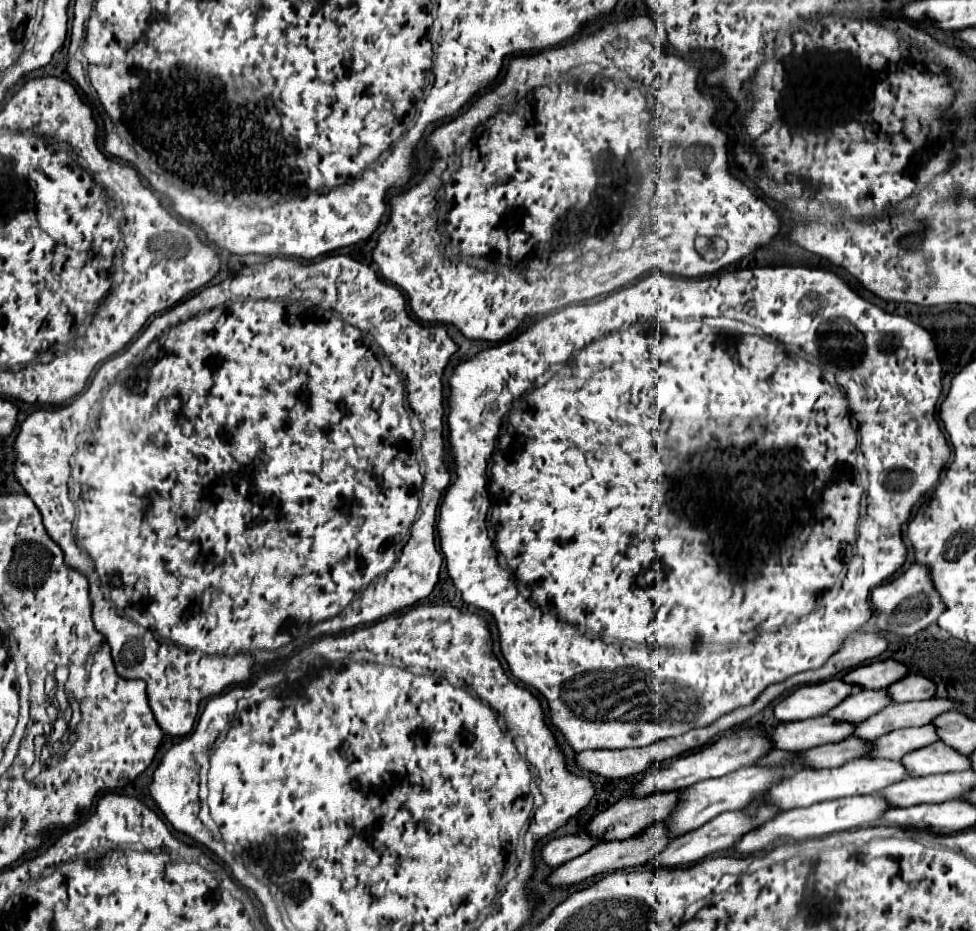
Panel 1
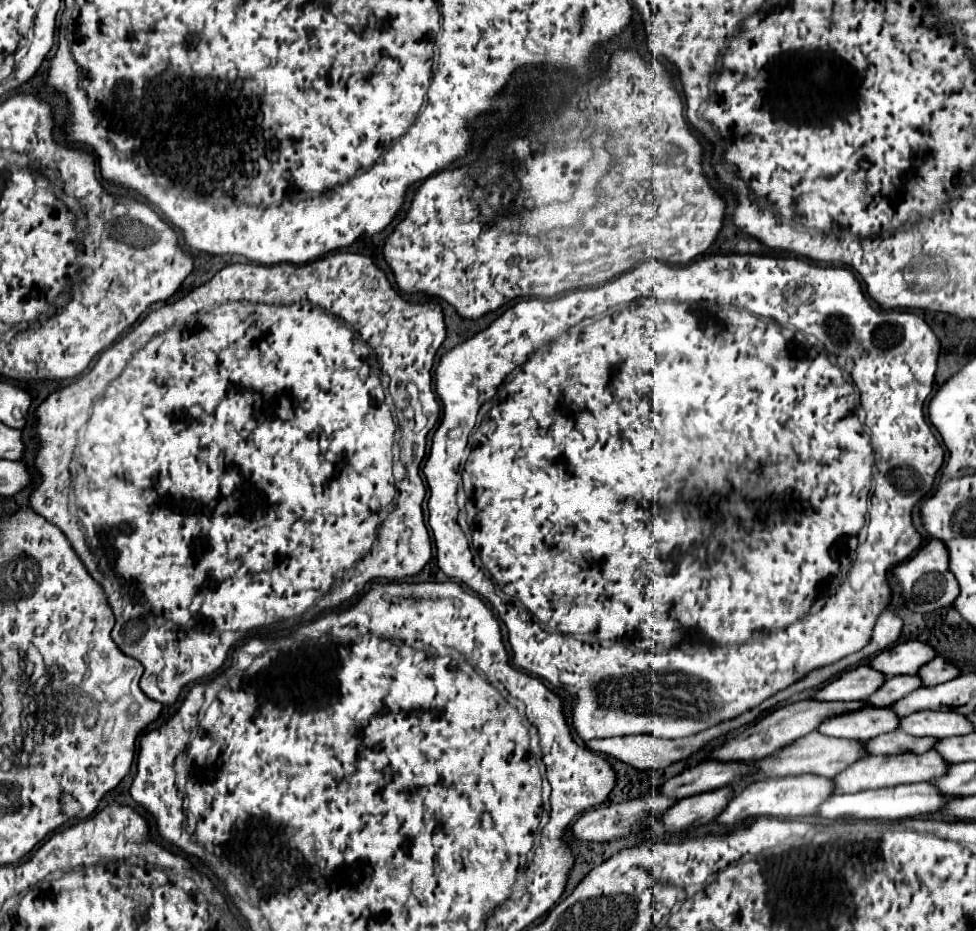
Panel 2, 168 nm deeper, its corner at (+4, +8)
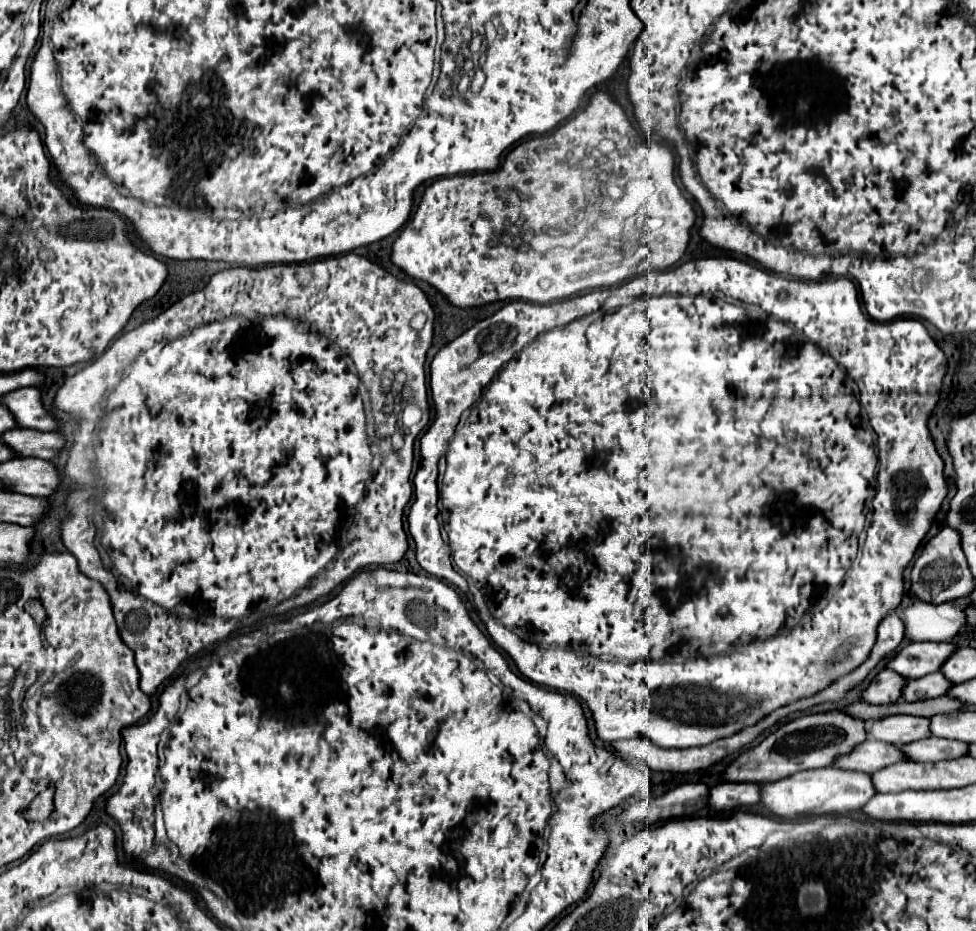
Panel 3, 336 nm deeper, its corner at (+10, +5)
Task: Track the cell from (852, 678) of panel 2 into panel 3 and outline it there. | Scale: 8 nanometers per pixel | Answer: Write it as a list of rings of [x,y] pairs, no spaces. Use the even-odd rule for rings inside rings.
[[[885,668],[883,672],[879,672],[875,676],[875,680],[869,684],[869,688],[865,690],[863,698],[869,704],[889,704],[889,702],[899,702],[903,696],[903,682],[907,682],[907,678],[903,678],[901,674],[897,674],[895,670]]]

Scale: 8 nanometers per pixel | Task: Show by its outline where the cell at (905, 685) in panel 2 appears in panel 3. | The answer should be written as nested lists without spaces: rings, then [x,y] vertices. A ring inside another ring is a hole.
[[[941,672],[927,674],[917,680],[909,680],[907,686],[903,688],[903,700],[905,702],[919,702],[919,700],[929,700],[935,696],[945,696],[947,690],[951,690],[953,682],[947,682]]]

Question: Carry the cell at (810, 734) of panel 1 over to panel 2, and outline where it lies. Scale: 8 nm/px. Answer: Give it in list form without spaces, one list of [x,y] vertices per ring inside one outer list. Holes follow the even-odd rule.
[[[861,709],[845,715],[833,715],[825,719],[817,731],[827,737],[845,737],[845,739],[871,739],[881,733],[895,731],[899,719],[887,709]]]

